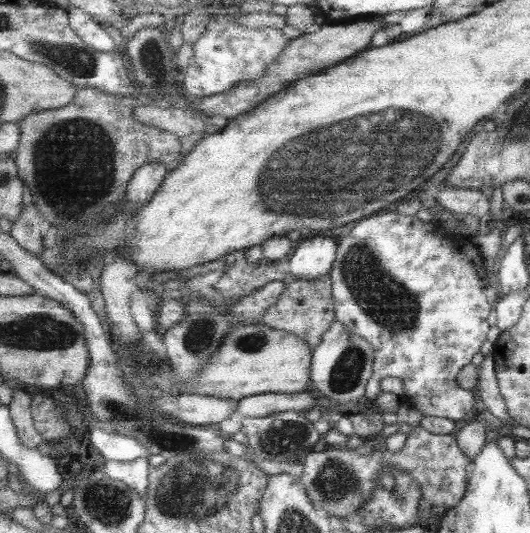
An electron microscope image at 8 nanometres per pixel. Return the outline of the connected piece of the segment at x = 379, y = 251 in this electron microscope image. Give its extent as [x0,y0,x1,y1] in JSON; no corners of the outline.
[328,210,493,423]

